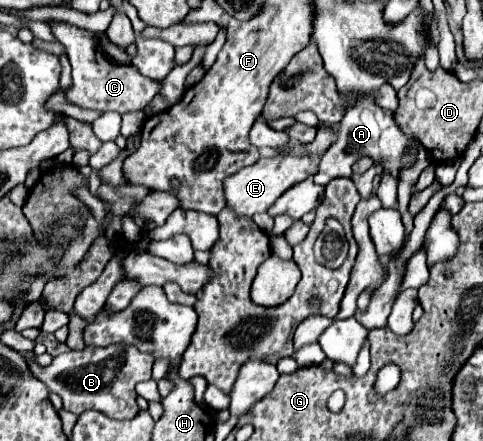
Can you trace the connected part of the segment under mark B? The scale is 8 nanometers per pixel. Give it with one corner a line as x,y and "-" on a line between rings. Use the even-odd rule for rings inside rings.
110,344
110,346
86,346
80,352
64,352
56,356
48,366
40,366
34,360
34,350
24,352
24,358
34,372
38,380
42,380
50,392
58,394
64,402
64,408
82,414
84,410
100,410
106,416
112,416
116,420
134,418
138,414
136,404
136,390
134,386
138,382
144,382
152,374
152,362
154,358
150,354
140,352
136,346
126,344

